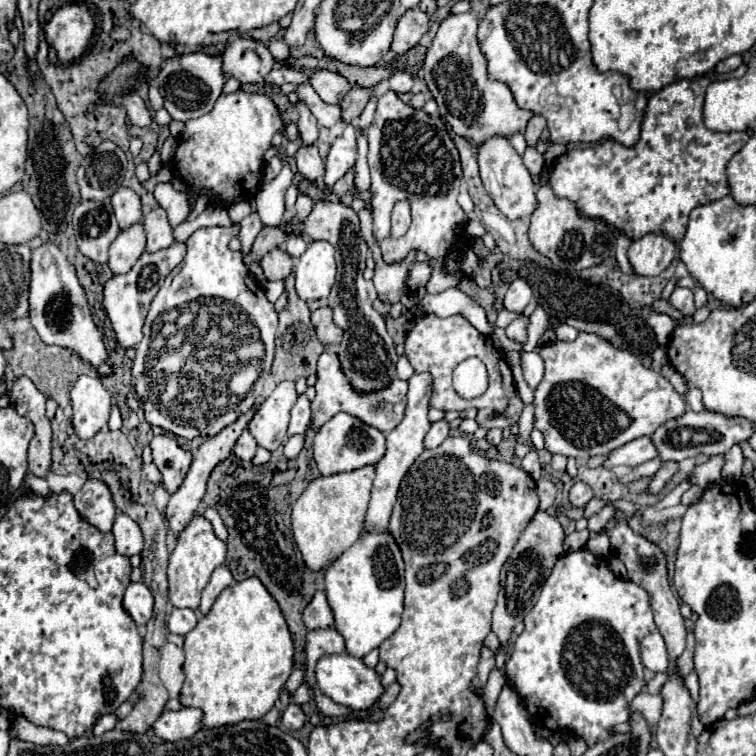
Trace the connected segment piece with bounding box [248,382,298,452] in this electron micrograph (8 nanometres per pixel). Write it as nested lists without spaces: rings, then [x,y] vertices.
[[[280,382],[274,392],[260,404],[248,422],[250,434],[256,438],[258,446],[266,450],[276,450],[288,438],[288,422],[292,404],[296,404],[294,382]]]

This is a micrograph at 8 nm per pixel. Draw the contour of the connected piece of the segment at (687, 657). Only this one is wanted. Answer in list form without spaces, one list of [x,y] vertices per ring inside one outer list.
[[[688,632],[688,640],[686,640],[686,650],[684,650],[684,654],[680,656],[680,660],[678,660],[678,668],[680,668],[680,674],[682,676],[686,676],[692,668],[694,668],[694,664],[692,664],[692,656],[694,656],[694,632]]]

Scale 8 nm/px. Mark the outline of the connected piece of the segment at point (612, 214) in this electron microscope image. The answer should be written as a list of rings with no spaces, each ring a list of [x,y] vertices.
[[[742,64],[728,74],[708,72],[654,92],[644,108],[640,138],[634,146],[604,140],[588,148],[568,148],[554,162],[550,188],[558,198],[574,202],[582,216],[604,220],[632,240],[646,234],[664,234],[680,242],[690,210],[728,194],[726,164],[748,142],[746,132],[714,132],[704,126],[702,100],[706,86],[712,80],[740,78],[746,70],[746,64]]]

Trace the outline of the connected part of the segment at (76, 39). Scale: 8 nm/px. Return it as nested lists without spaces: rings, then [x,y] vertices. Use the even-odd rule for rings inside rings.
[[[64,4],[42,26],[44,38],[56,50],[60,62],[68,64],[84,56],[96,32],[96,14],[86,4]]]

